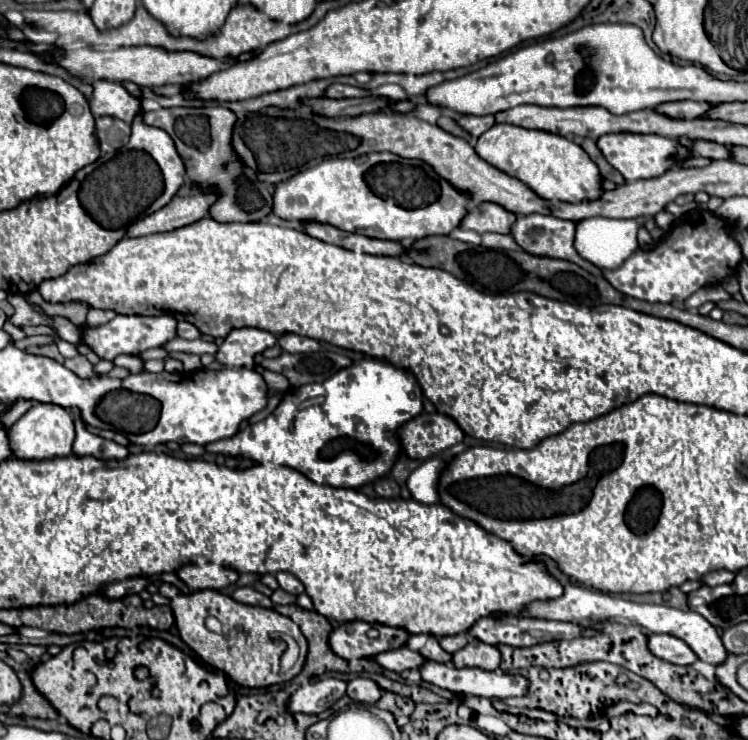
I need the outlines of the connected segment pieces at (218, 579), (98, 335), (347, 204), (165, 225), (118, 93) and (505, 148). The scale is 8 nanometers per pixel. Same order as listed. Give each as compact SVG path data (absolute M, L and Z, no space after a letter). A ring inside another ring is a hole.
M188 564L184 568L180 568L180 572L176 572L178 578L190 588L190 590L222 590L230 584L236 584L238 580L238 572L220 564L204 564L204 566L196 566L196 564Z
M118 314L116 318L112 318L110 322L90 328L84 326L82 328L82 344L90 346L92 352L96 356L100 356L102 360L112 360L120 354L130 354L130 356L138 356L140 352L148 350L148 348L156 348L156 346L164 346L168 340L172 340L176 336L176 318L172 314L160 314L160 316L134 316L134 314Z
M374 152L360 158L336 158L292 176L288 182L274 190L274 214L284 220L318 220L322 224L332 224L346 232L364 234L370 238L384 238L394 242L414 242L436 234L450 234L468 214L470 192L456 190L448 180L440 180L440 198L424 208L402 208L392 198L380 198L372 192L366 182L366 172L378 162L406 162L392 152Z
M184 184L164 208L160 208L152 216L132 224L128 228L128 232L130 232L128 236L136 238L136 236L148 236L148 234L156 234L156 232L172 232L182 226L188 226L208 214L212 200L214 200L214 196L206 196L196 186Z
M94 80L92 86L94 86L94 96L92 96L88 102L90 102L90 108L92 108L92 114L94 114L94 116L114 116L114 118L120 118L120 120L132 124L134 116L142 110L144 98L132 96L132 94L130 94L122 84L118 84L118 82Z
M494 124L486 130L476 146L476 154L492 164L494 168L506 172L528 184L540 198L546 200L562 200L562 202L578 202L578 200L594 200L600 196L600 172L596 164L592 164L590 156L574 142L564 136L556 136L540 130L526 130L512 124Z

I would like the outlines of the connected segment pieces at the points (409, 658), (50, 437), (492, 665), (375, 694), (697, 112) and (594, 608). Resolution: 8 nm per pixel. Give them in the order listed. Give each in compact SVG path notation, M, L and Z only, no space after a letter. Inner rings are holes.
M408 646L396 648L392 652L382 652L374 660L380 666L384 666L386 670L394 670L394 672L402 672L402 670L408 670L408 668L420 668L422 664L426 664L426 658L422 654L410 650Z
M34 404L18 422L8 428L10 446L16 458L46 460L56 456L70 456L74 442L74 420L70 412L58 404Z
M468 636L468 644L454 654L456 668L482 668L482 670L496 670L500 666L500 650L496 646L484 644L482 640Z
M354 678L348 682L348 696L362 704L376 704L382 696L382 688L370 678Z
M680 100L680 102L664 102L664 104L656 106L654 110L658 114L674 118L674 120L692 120L692 118L700 118L708 108L710 108L710 104L704 104L704 102Z
M568 584L564 596L560 596L560 598L530 604L520 616L574 622L574 624L588 622L588 626L597 630L600 630L600 626L596 626L596 624L600 624L600 620L610 620L610 622L618 622L618 624L640 624L646 632L668 632L668 634L674 634L674 636L682 638L698 654L700 660L710 662L714 666L724 664L726 656L728 656L722 640L718 638L716 632L712 632L712 626L700 614L696 614L692 610L678 610L678 608L670 608L670 606L664 606L664 604L638 604L638 602L614 598L614 596L598 592L598 590L576 586L576 584Z

